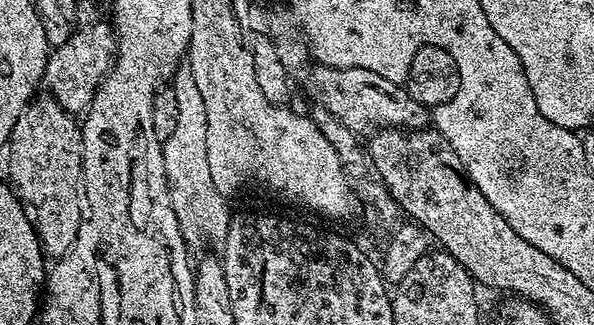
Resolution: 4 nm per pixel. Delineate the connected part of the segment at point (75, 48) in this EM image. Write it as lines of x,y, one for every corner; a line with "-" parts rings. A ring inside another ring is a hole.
99,22
83,27
71,33
64,46
53,49
46,57
46,69
42,75
42,84
49,95
71,114
85,113
90,107
94,91
105,80
116,55
116,37
109,23

